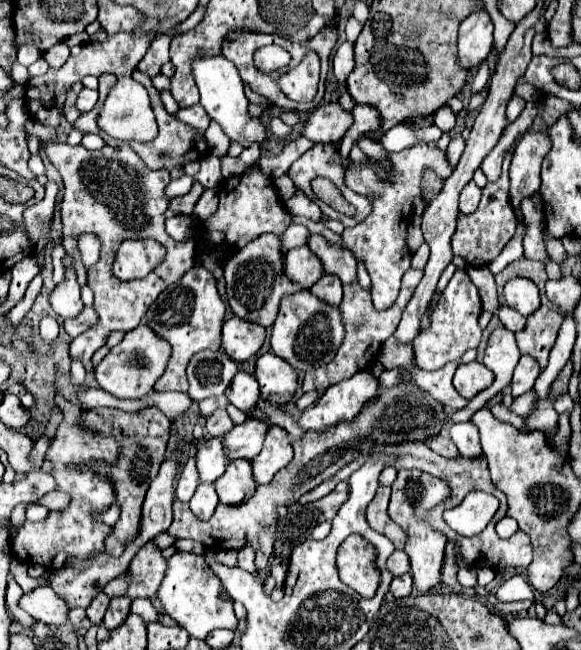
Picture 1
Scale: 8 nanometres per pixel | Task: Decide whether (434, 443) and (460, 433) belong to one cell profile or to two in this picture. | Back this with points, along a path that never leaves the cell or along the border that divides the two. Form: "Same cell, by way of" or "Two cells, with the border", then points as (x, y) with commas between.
Two cells, with the border (446, 431), (450, 436), (450, 439), (455, 443), (455, 446), (457, 446), (458, 451), (460, 452), (460, 456)

